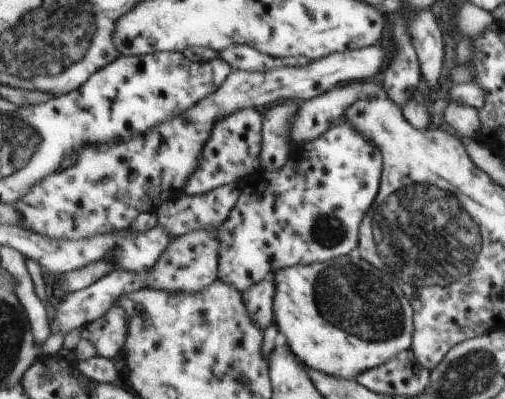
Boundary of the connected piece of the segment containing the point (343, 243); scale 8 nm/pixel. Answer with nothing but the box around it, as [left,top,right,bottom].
[218,118,383,294]

